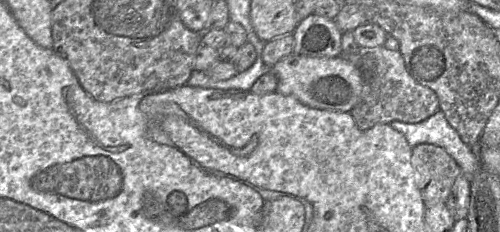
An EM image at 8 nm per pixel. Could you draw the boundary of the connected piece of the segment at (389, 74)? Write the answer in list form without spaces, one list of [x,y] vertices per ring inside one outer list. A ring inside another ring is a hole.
[[[384,47],[364,50],[359,66],[363,88],[360,100],[349,112],[359,129],[368,130],[376,124],[389,124],[393,121],[418,123],[440,109],[437,95],[431,89],[415,82],[408,74],[404,58],[399,51]]]

